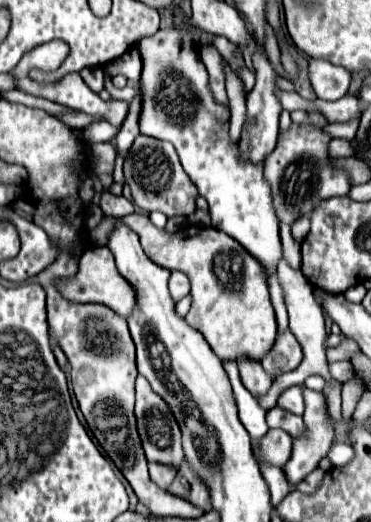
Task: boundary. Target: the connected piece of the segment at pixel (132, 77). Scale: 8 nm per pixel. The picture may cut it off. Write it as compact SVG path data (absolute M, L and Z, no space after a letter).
M132 47L130 51L126 51L122 57L118 57L116 61L108 63L104 67L104 71L110 75L110 77L116 77L116 75L124 75L128 81L132 83L138 83L140 79L140 55L136 51L136 47Z

